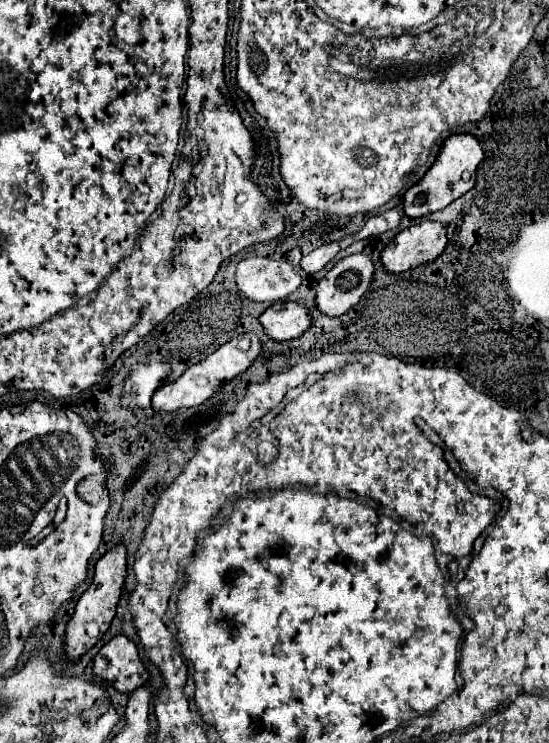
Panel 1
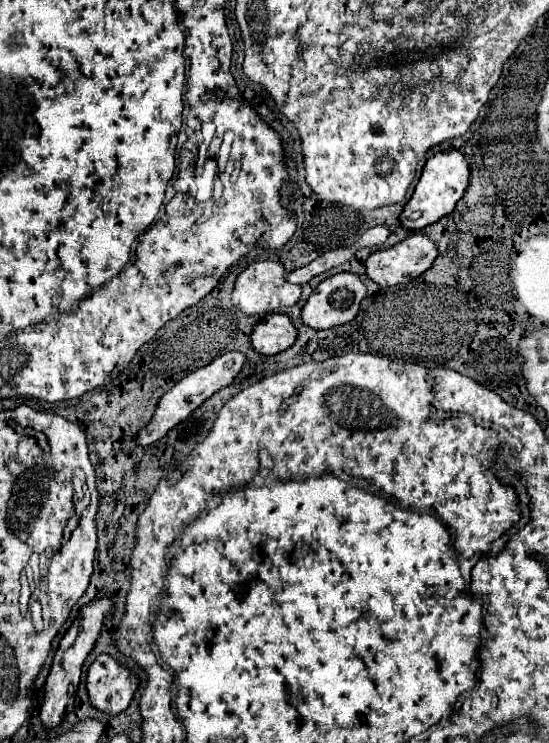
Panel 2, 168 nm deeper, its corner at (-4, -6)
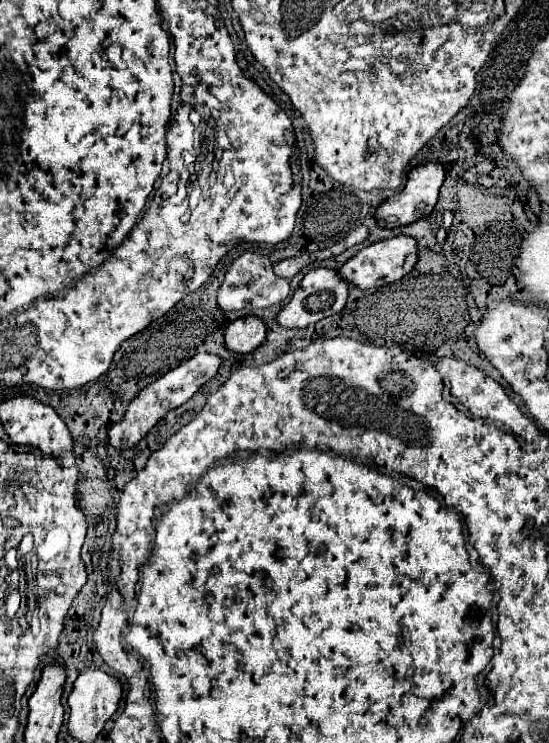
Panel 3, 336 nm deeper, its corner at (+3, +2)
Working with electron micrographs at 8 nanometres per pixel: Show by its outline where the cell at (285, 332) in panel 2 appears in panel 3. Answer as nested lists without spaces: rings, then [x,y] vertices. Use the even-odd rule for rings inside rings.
[[[243,316],[225,330],[225,346],[231,352],[247,354],[259,348],[267,338],[267,324],[259,316]]]

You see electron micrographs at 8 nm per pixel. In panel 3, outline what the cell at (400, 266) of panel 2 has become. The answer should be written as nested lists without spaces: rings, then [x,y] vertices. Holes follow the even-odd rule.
[[[393,236],[381,242],[375,242],[367,248],[361,248],[351,260],[347,260],[341,268],[339,274],[349,282],[355,284],[359,288],[375,288],[375,286],[383,286],[383,284],[391,284],[399,278],[403,278],[405,274],[409,274],[413,270],[413,266],[417,264],[417,240],[411,236]]]

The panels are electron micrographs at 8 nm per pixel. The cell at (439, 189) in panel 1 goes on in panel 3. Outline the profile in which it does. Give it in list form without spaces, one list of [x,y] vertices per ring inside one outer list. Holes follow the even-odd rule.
[[[427,162],[411,168],[405,188],[379,206],[379,226],[385,226],[385,218],[391,214],[397,216],[395,226],[405,226],[429,216],[437,204],[445,174],[447,170],[441,162]]]

